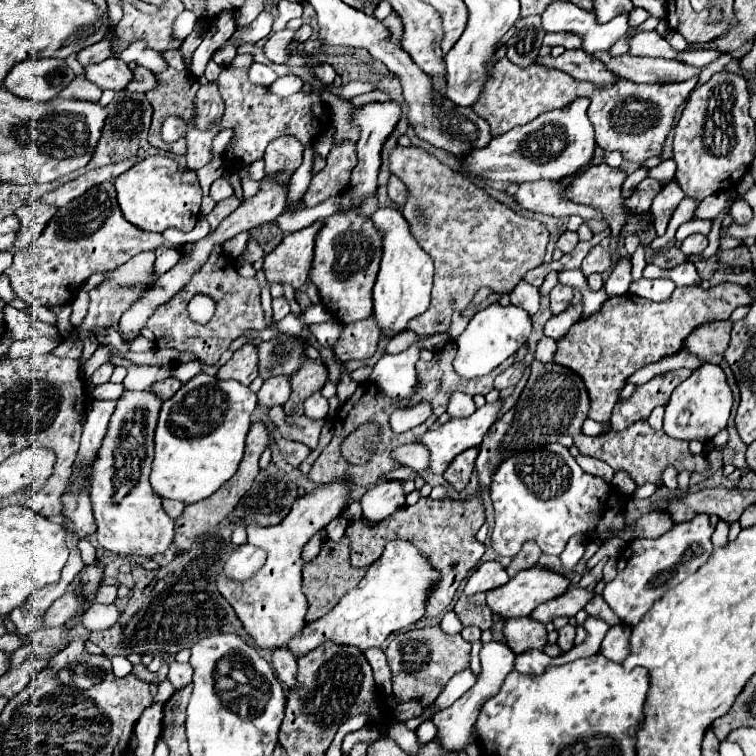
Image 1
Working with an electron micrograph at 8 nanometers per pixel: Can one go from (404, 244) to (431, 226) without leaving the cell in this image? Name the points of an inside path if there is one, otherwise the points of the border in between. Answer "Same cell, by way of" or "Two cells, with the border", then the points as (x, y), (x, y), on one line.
Two cells, with the border (406, 220), (407, 225), (410, 227), (411, 235), (414, 235), (417, 243), (419, 243), (419, 247), (422, 247), (423, 251), (427, 253)

